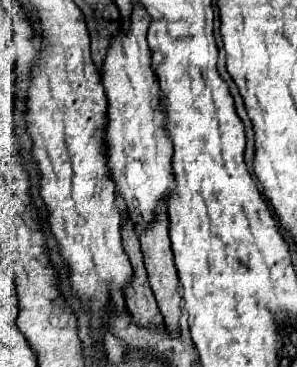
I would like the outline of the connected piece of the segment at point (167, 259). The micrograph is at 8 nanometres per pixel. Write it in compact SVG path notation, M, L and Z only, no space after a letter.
M158 205L156 209L156 221L150 225L148 231L140 233L140 243L142 243L142 253L144 253L144 265L150 277L150 287L154 291L154 297L158 301L158 309L164 315L166 329L170 337L182 337L180 329L180 319L182 319L182 297L178 293L178 275L174 267L174 255L170 247L170 237L168 237L168 215L166 215L166 205Z

